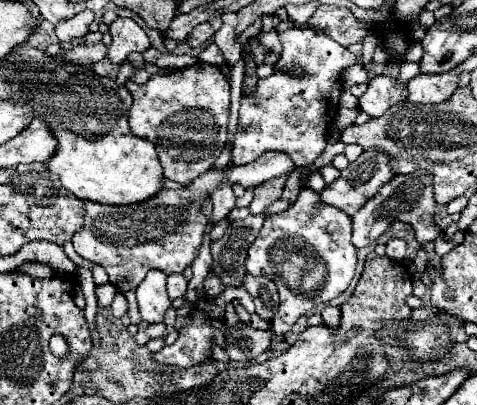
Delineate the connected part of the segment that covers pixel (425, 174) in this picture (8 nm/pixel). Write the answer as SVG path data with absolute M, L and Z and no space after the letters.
M414 170L412 174L396 176L396 180L390 180L380 188L380 192L368 200L354 216L352 216L352 244L356 248L364 248L372 244L382 232L386 232L390 222L406 222L416 232L416 242L422 246L430 240L436 240L442 236L442 228L434 222L434 186L432 186L432 172L428 170Z

